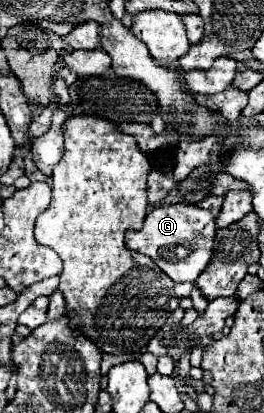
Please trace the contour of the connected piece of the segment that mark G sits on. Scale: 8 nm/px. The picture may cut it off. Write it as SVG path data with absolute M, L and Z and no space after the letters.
M176 202L174 206L154 206L140 230L126 232L126 246L150 256L154 264L174 282L194 282L204 266L212 260L212 242L216 234L216 218L210 210L196 204Z

